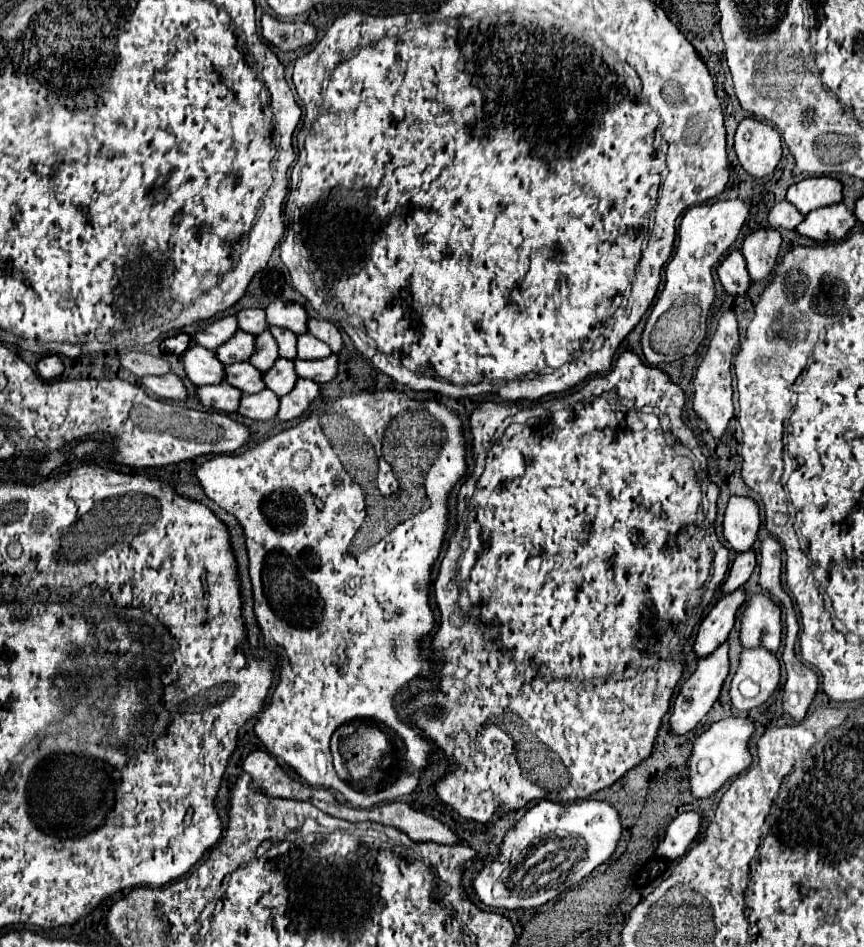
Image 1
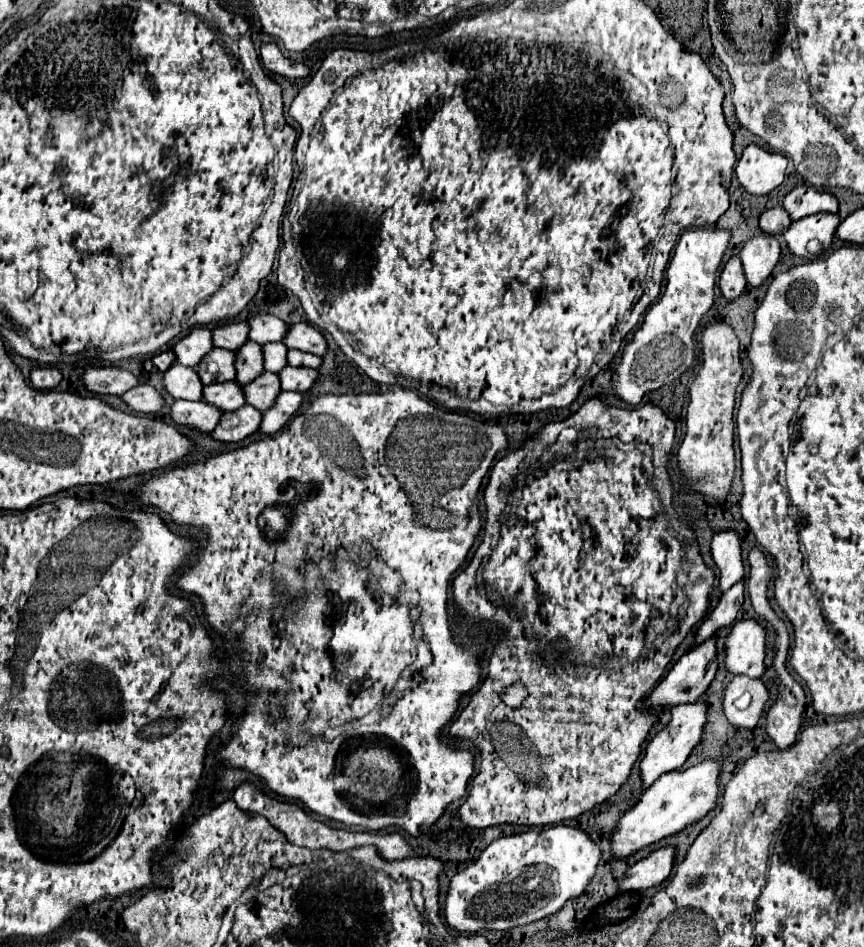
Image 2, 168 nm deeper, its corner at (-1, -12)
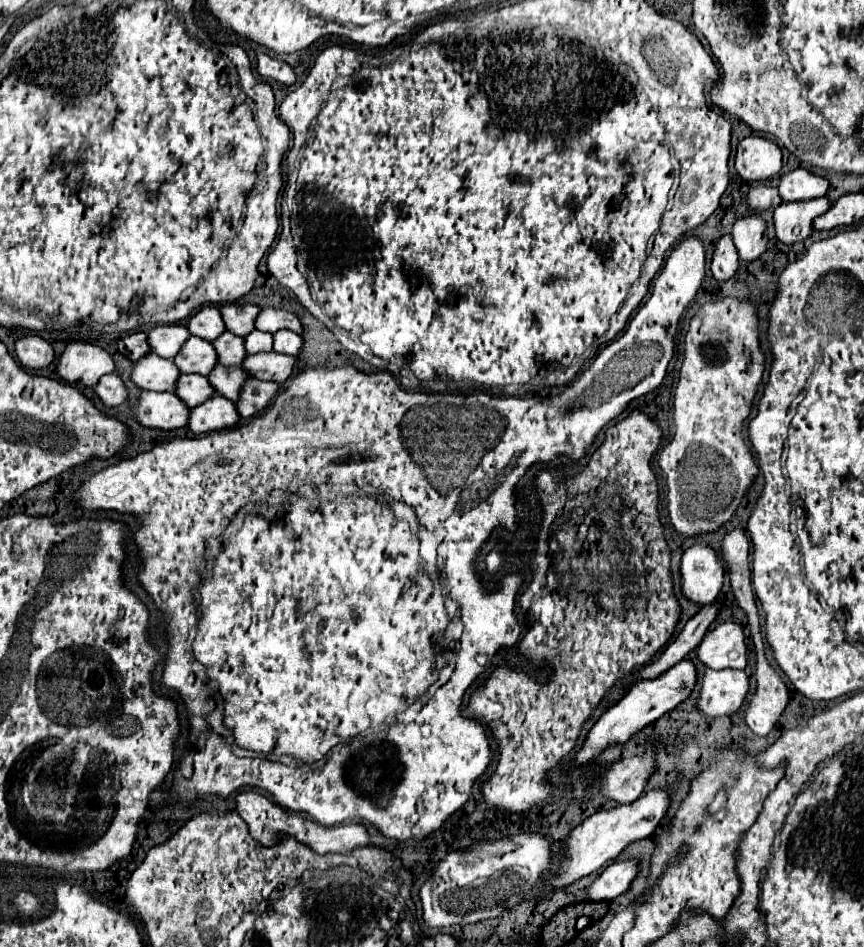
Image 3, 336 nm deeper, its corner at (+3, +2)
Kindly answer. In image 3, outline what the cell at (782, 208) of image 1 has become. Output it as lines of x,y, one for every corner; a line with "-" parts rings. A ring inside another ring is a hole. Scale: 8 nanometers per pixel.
754,186
748,192
746,202
748,202
750,208
768,210
768,208
776,208
782,202
782,198
778,194
778,188
772,188
772,186

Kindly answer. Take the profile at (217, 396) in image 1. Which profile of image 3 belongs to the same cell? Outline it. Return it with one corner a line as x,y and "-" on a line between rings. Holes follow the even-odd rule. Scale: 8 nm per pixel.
140,392
134,416
144,428
172,430
184,426
188,420
188,406
172,392

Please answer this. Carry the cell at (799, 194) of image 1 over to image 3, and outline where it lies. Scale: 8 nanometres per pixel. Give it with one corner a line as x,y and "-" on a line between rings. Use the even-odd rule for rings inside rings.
796,168
782,176
780,184
780,198
784,202
794,202
794,200
812,200
826,196
828,190
828,180
806,170
806,168

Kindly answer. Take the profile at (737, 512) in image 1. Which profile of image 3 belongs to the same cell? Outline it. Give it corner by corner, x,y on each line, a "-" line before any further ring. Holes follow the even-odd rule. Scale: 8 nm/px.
698,544
682,554
680,592
698,606
712,604
724,582
724,564
710,546

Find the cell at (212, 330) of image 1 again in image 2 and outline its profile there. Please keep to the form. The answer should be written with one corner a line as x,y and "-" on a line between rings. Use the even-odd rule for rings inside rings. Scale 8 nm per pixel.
194,328
188,336
184,336
176,346
174,354
176,360
184,366
196,368
200,360
214,348
212,344
212,330
210,328

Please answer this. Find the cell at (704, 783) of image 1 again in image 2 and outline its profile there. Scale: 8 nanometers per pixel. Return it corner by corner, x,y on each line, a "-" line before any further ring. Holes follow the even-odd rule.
708,758
702,760
700,764
682,770
682,772
668,772
660,776
640,798
640,802
628,810
622,820
618,822
616,830
612,832
612,852
616,858
626,858
640,848
666,838
670,834
680,832
688,824
698,822
704,818
710,810
716,808
718,798
720,798
720,770
722,770
722,760

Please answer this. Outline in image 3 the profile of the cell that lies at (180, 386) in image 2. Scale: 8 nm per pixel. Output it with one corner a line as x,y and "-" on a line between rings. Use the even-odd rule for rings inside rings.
146,354
140,358
130,372
130,380
142,390
154,392
170,392
176,384
180,372
172,366
172,360
156,358
156,354

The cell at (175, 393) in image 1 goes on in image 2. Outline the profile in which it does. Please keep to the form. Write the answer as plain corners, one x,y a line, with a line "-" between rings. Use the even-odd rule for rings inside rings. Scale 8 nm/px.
140,384
140,386
132,388
132,390
128,390
122,396
122,400
126,400
136,412
142,412
142,414
158,412
164,406
162,394
150,384

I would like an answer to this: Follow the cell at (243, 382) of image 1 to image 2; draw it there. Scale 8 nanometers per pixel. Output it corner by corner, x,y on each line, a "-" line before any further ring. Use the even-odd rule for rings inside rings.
232,380
224,384
204,386
204,400
222,408
224,412
232,412
246,404
246,394
244,388
236,380

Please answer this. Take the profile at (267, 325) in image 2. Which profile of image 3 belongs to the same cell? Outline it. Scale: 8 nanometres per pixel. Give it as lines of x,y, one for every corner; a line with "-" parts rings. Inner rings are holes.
226,304
220,306
220,316
224,320
224,326
228,332
232,332
234,336
244,338
246,334
250,334
254,330
254,320
256,314
260,310
260,306
254,304

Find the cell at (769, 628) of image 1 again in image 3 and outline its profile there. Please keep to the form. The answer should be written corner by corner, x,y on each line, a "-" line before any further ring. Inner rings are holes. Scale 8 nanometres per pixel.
724,622
706,632
702,644
698,646
698,660
712,670
744,670
746,644
742,626
738,622

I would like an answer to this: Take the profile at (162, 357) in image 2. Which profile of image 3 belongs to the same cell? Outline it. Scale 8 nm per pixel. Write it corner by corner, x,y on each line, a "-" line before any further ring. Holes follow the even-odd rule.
134,332
134,334
126,334
120,340
116,340
118,350
130,358
132,362
136,362
136,358
142,358
144,354
148,354
148,342
146,342
146,334
144,332

